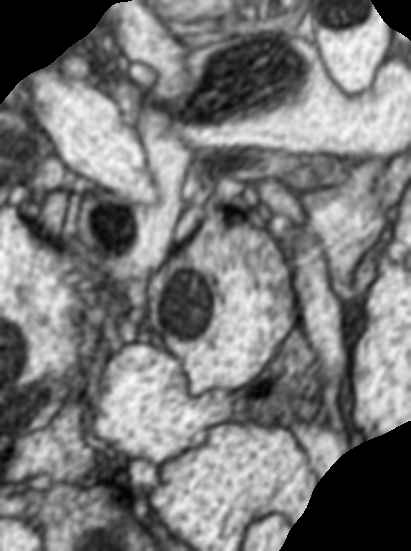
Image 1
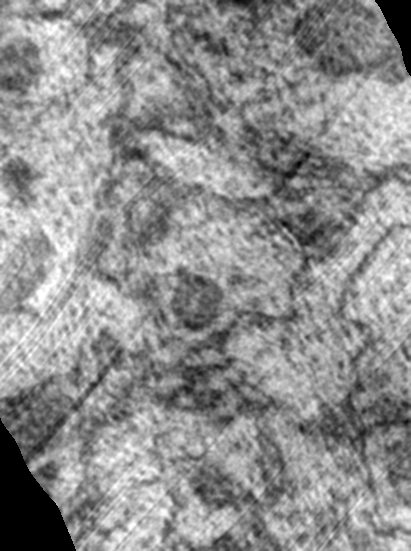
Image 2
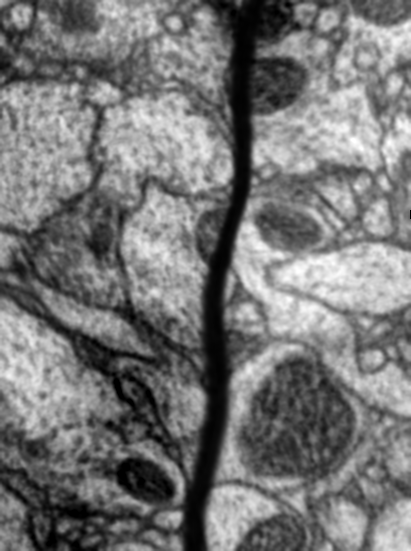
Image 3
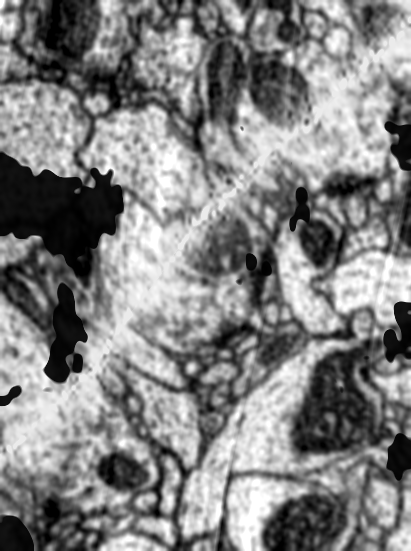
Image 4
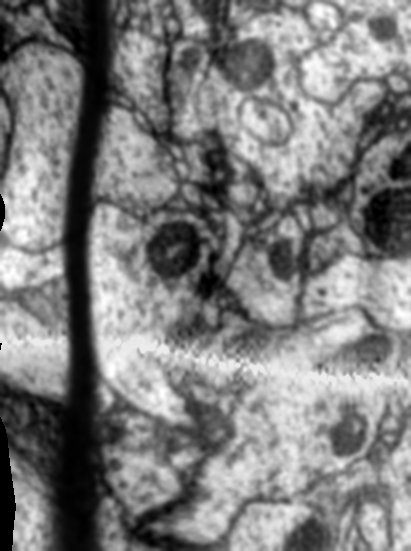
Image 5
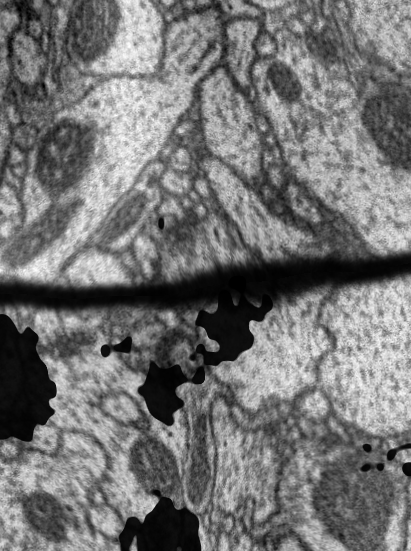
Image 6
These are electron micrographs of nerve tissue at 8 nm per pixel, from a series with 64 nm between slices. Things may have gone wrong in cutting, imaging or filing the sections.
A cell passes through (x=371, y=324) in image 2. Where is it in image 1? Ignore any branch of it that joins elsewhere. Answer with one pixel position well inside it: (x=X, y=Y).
(x=248, y=468)

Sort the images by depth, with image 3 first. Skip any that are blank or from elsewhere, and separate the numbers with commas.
3, 1, 4, 6, 5, 2

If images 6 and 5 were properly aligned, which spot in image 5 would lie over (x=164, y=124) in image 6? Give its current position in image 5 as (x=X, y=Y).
(x=229, y=444)

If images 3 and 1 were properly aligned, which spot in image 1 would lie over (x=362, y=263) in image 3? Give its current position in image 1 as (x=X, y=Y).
(x=90, y=155)

